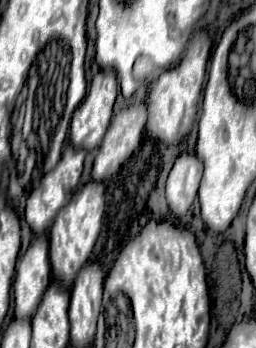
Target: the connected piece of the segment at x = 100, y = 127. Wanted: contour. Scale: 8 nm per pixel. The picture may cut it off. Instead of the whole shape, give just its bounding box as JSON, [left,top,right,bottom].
[70,69,118,149]

